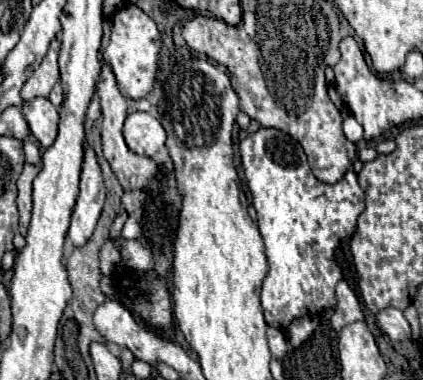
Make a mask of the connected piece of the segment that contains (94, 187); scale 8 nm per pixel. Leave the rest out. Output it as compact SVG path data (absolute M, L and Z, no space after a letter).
M85 145L79 197L71 215L71 227L67 231L67 239L71 241L73 247L83 247L83 243L87 243L97 225L103 203L105 203L105 185L97 165L97 157L95 151L89 145Z

